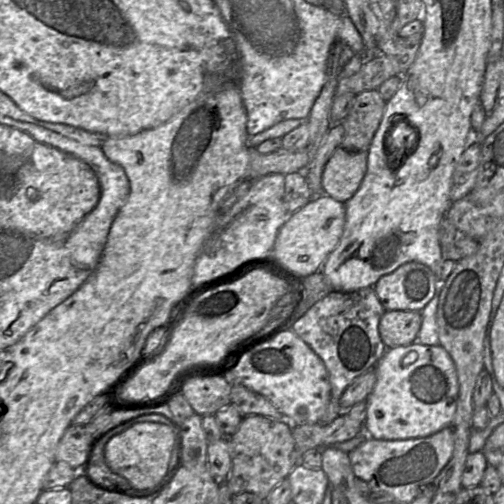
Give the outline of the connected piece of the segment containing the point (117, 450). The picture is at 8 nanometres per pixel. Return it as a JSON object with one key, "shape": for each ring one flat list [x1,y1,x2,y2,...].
{"shape":[[130,423,114,434,105,445,105,462,109,469,125,478,134,488,147,488,157,484,165,475,175,445,173,425,160,423]]}

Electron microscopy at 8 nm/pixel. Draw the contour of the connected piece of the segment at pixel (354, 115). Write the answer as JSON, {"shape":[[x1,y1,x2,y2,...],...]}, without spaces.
{"shape":[[367,90,356,95,348,116,341,122,345,130,342,148,368,151,381,122,386,102,378,90]]}

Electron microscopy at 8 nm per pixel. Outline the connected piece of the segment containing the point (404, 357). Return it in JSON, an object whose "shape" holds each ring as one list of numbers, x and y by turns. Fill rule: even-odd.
{"shape":[[412,343,387,349,373,368,376,383,366,398,364,428,377,440,428,437,451,427,459,391,457,371,449,353,440,345]]}

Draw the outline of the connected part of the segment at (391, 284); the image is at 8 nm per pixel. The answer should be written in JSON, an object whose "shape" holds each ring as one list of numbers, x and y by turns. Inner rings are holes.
{"shape":[[408,262,374,285,374,291,386,311,418,311,440,292,440,280,419,262]]}

